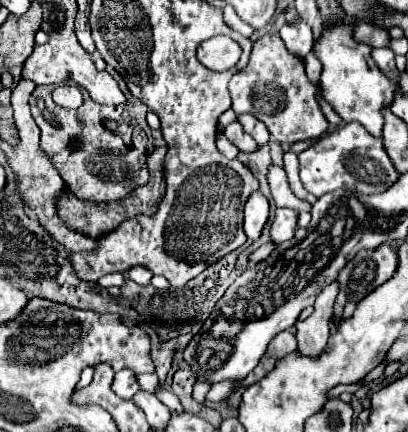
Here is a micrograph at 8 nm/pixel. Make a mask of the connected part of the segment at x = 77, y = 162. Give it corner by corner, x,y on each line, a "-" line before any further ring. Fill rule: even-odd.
36,86
30,96
32,116
40,126
40,146
52,156
54,166
58,168
62,180
66,182
68,190
74,192
80,200
94,200
94,202
112,202
122,200
134,188
134,180
146,184
146,134
144,130
136,128
126,144
118,132
118,118
122,114
122,106
102,106
84,96
84,102
76,110
66,110
52,100
52,90
56,86
-
36,98
44,98
46,110
52,112
58,120
58,126
52,126
44,116
42,110
36,106

